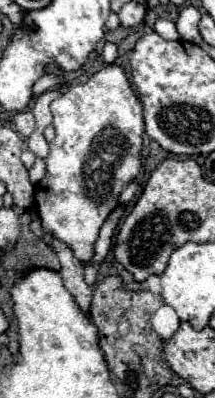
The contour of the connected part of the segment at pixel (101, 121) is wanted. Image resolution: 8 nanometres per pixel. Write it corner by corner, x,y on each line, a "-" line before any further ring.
108,65
86,83
66,85
64,93
56,101
52,101
50,111
54,115
52,125
56,129
56,137
50,143
50,153
46,157
46,175
36,185
36,211
48,235
68,245
74,257
78,257
80,261
90,261
94,257
94,243
98,239
102,223
118,205
122,189
138,175
142,167
142,103
132,91
126,71
118,65

